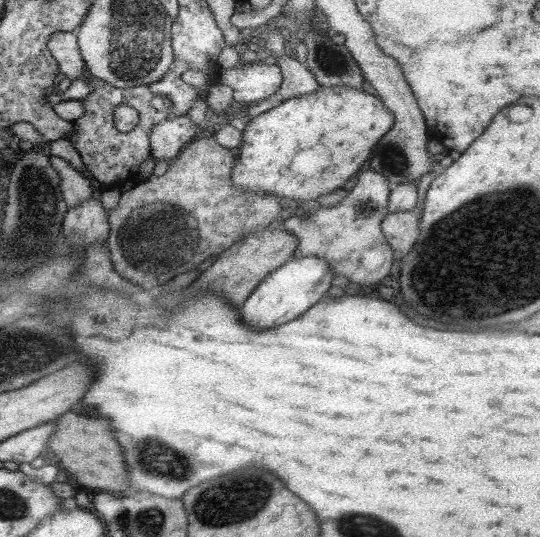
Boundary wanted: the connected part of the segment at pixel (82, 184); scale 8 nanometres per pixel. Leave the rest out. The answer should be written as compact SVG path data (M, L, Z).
M49 156L48 161L51 163L51 167L55 171L58 171L60 177L59 189L63 202L68 209L92 197L92 187L90 186L89 180L79 172L76 172L69 163L54 156Z

